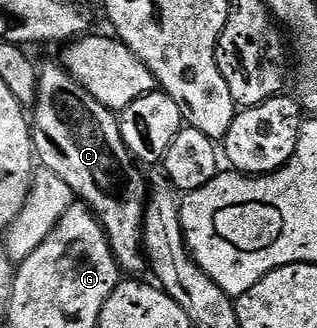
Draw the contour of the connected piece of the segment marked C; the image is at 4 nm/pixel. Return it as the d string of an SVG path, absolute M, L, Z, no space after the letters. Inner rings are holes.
M58 63L47 64L38 69L39 75L39 89L35 95L33 101L33 109L35 108L35 116L33 112L33 139L35 141L35 155L38 163L42 165L44 169L53 174L57 174L57 178L61 178L61 182L65 182L71 188L72 193L82 203L86 204L91 209L91 213L98 220L99 225L103 228L103 233L107 235L107 242L111 247L112 258L119 264L120 273L123 274L143 274L148 271L147 258L143 254L143 210L145 207L145 199L147 192L143 190L141 184L141 176L138 172L140 169L137 167L136 161L133 159L130 150L123 145L123 139L121 138L121 130L119 129L119 122L116 113L112 109L101 106L101 102L97 102L97 98L93 98L93 94L89 94L87 90L81 87L76 80L67 73L67 69L60 66Z

